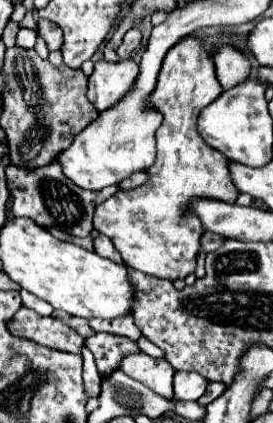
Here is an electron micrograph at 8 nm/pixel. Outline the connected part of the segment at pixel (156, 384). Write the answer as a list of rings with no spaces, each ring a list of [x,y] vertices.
[[[129,353],[125,361],[121,361],[119,369],[133,377],[135,381],[141,381],[161,397],[173,399],[173,373],[175,369],[165,359],[153,359],[145,353]]]

